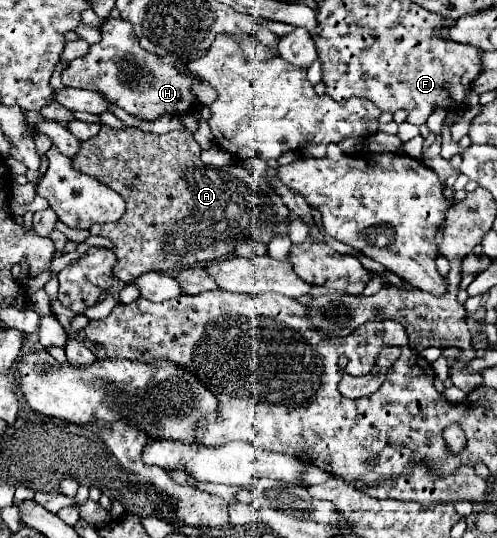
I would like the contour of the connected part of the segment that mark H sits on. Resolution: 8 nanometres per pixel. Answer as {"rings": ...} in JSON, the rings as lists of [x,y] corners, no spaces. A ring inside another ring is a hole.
{"rings":[[[109,18],[101,26],[101,42],[91,46],[83,58],[69,62],[63,70],[63,84],[71,88],[85,88],[103,94],[109,102],[123,108],[127,114],[139,120],[155,120],[161,116],[183,116],[195,108],[197,98],[191,90],[201,82],[199,76],[177,68],[183,58],[169,54],[157,56],[139,46],[139,38],[133,26],[121,18]]]}

